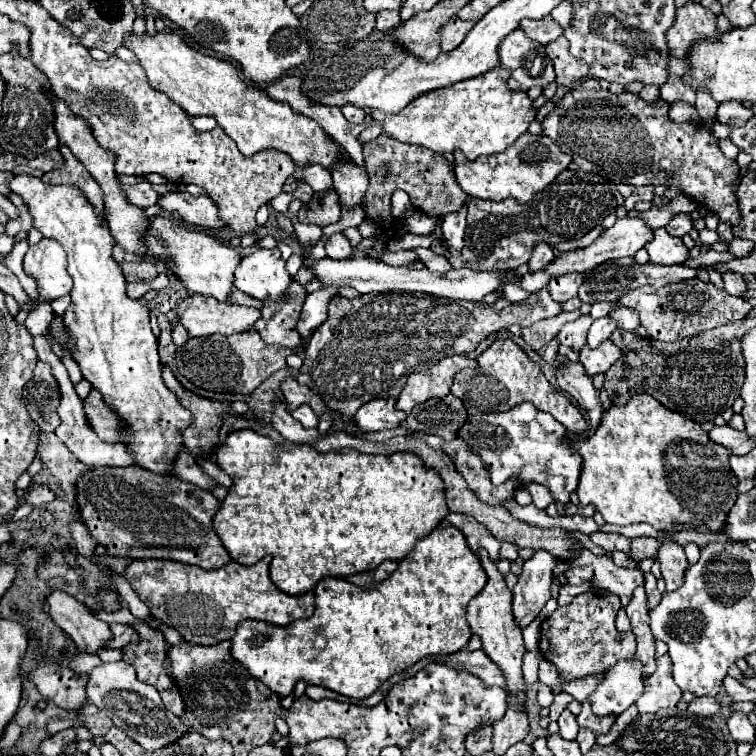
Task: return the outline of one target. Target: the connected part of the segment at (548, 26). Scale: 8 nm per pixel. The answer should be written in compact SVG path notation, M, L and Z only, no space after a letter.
M544 16L540 20L528 20L526 18L524 22L520 22L520 28L528 34L528 38L532 38L544 46L554 42L558 36L562 36L560 24L552 16Z

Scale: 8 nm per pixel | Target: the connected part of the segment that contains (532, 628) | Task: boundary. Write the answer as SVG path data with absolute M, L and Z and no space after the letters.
M534 618L534 620L530 622L530 626L522 630L522 636L524 636L526 650L532 650L532 648L528 648L528 642L534 642L534 644L536 644L536 648L538 648L538 638L540 638L540 620L538 620L538 618Z

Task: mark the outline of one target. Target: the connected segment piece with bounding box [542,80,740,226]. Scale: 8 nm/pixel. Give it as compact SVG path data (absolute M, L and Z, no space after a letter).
M582 80L574 90L566 92L566 96L556 104L556 108L544 118L542 122L544 132L552 142L560 146L564 154L572 156L568 168L584 170L584 172L598 172L600 176L612 180L614 184L630 184L630 186L674 186L680 192L694 198L700 206L716 214L722 222L730 222L732 226L740 222L740 210L736 196L732 194L734 180L740 172L738 164L726 158L720 148L718 140L708 132L704 124L676 124L668 118L668 104L660 102L644 102L638 94L622 92L612 94L604 90L596 80Z

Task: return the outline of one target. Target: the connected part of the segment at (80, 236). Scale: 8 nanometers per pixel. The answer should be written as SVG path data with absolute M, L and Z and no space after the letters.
M20 174L12 178L8 188L14 194L18 194L28 206L28 212L32 216L32 226L40 230L44 238L58 240L68 254L68 274L72 276L74 286L70 292L72 302L64 312L64 326L74 342L72 358L80 366L82 378L88 380L92 388L102 394L104 402L112 410L116 410L116 418L120 420L122 430L130 434L124 446L128 446L128 452L132 452L134 464L160 476L172 476L172 462L184 448L182 430L192 424L192 412L180 406L178 398L166 388L162 380L158 340L150 330L148 308L140 300L132 300L126 294L126 280L124 280L122 268L112 258L112 248L116 246L116 240L108 230L104 212L98 214L94 206L88 202L88 198L84 196L84 192L76 186L66 186L66 184L52 186L52 184L44 184L40 178Z

